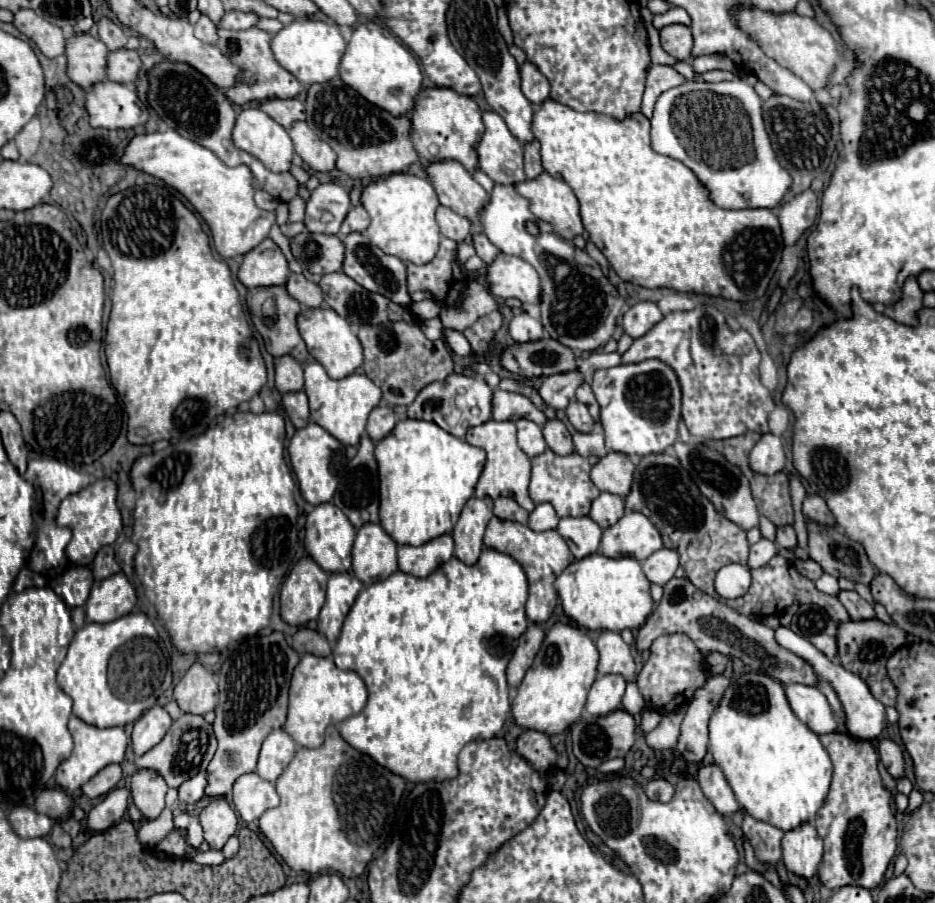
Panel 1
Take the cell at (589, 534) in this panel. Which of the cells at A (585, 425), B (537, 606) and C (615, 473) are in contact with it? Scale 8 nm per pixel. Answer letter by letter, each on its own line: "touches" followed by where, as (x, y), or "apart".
A: apart
B: touches (565, 542)
C: apart

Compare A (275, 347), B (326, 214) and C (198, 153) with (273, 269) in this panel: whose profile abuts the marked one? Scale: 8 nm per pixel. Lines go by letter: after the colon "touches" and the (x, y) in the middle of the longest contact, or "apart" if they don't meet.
A: touches (267, 286)
B: apart
C: touches (255, 246)

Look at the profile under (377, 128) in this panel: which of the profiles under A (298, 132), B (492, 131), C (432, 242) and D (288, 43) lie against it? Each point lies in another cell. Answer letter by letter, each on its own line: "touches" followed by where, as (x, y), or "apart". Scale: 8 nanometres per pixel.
A: touches (324, 142)
B: apart
C: touches (389, 174)
D: touches (323, 82)

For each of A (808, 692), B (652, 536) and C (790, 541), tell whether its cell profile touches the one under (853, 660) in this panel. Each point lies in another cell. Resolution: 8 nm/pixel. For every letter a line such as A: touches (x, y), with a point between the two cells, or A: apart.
A: apart
B: apart
C: apart

